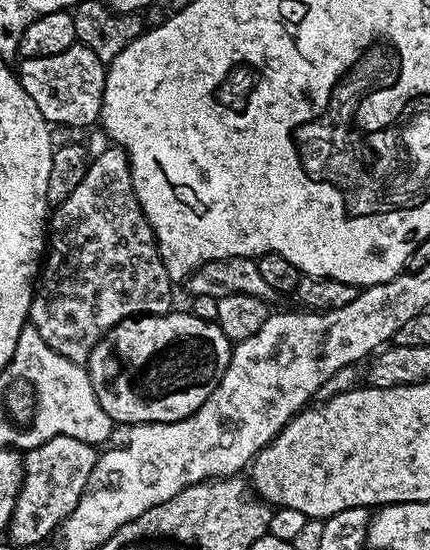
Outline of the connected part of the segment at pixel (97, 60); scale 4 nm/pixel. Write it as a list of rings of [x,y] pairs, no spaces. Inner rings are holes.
[[[76,42],[68,50],[60,50],[60,54],[48,54],[48,58],[25,58],[21,63],[16,68],[18,80],[47,122],[54,126],[67,124],[70,128],[86,128],[89,124],[99,123],[107,65],[95,52]]]

